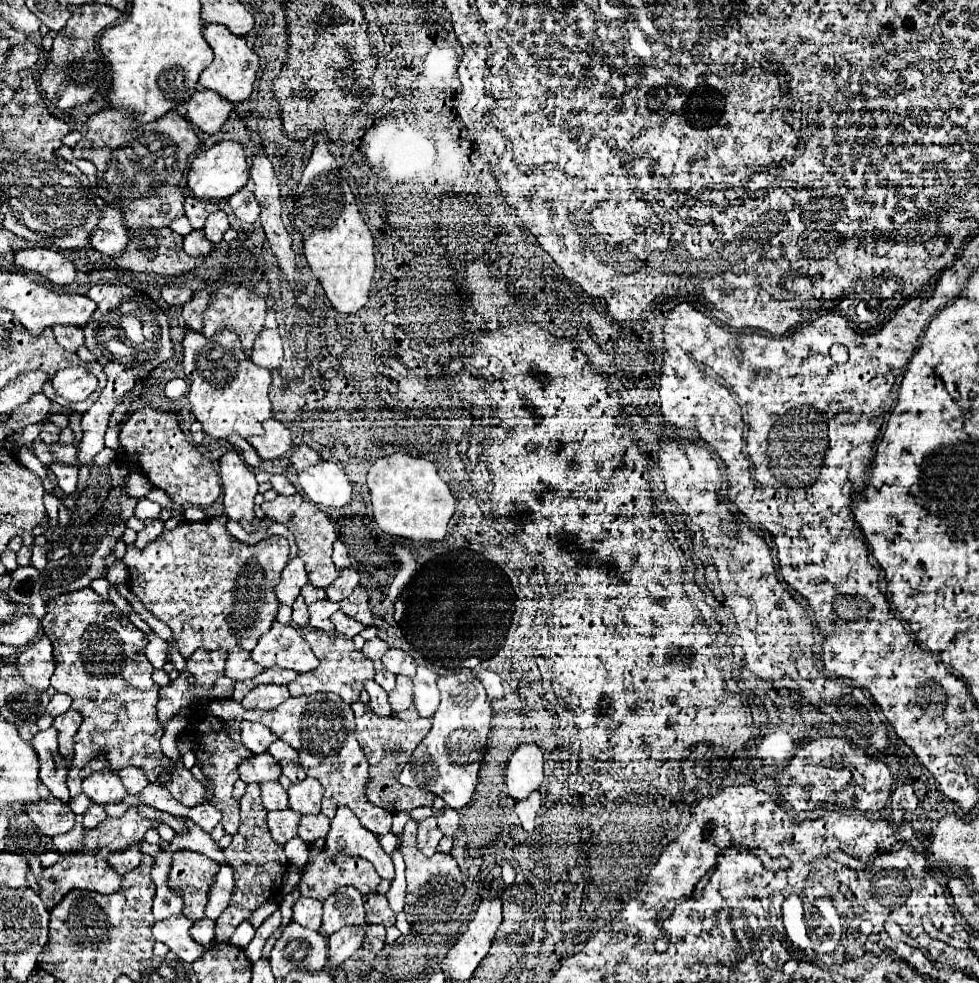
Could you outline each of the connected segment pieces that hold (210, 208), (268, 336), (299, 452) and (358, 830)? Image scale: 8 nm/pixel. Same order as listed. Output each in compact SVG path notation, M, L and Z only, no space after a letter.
M189 197L185 201L185 215L189 217L189 223L193 229L203 229L203 223L205 219L217 211L217 203L211 203L211 201L201 201L197 197Z
M263 329L257 335L255 345L253 345L253 353L251 353L251 361L255 365L261 365L261 367L269 369L269 371L275 371L281 365L283 347L281 347L281 337L275 329L273 331Z
M299 445L299 447L295 447L293 453L291 453L291 463L293 463L293 467L295 467L297 471L307 469L309 465L317 465L317 463L321 463L321 461L323 461L321 455L319 455L315 449L307 447L307 445Z
M339 807L335 817L331 819L331 831L327 833L325 849L331 855L333 853L359 855L371 861L383 879L393 881L395 869L393 869L391 855L383 851L379 837L375 833L369 833L369 829L365 829L357 821L355 813L349 807Z

